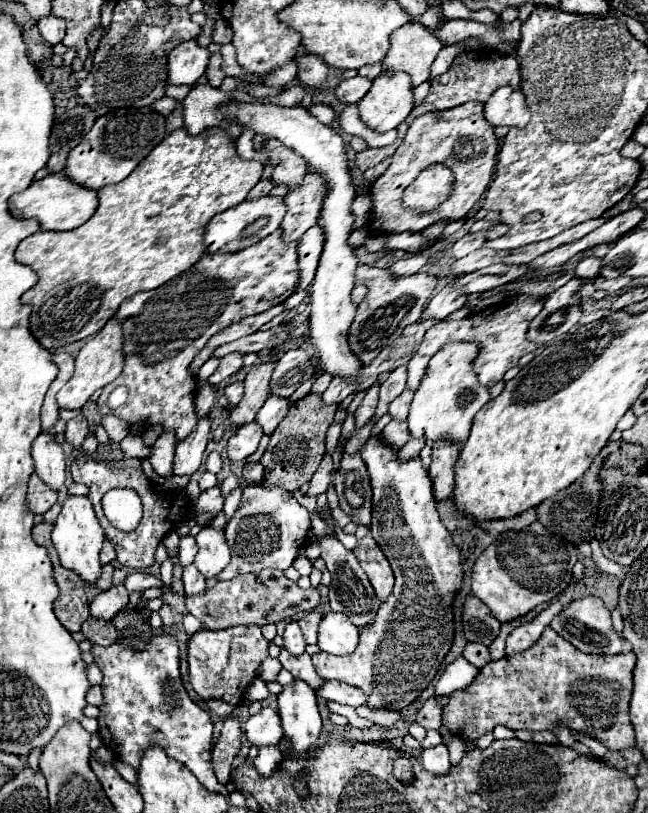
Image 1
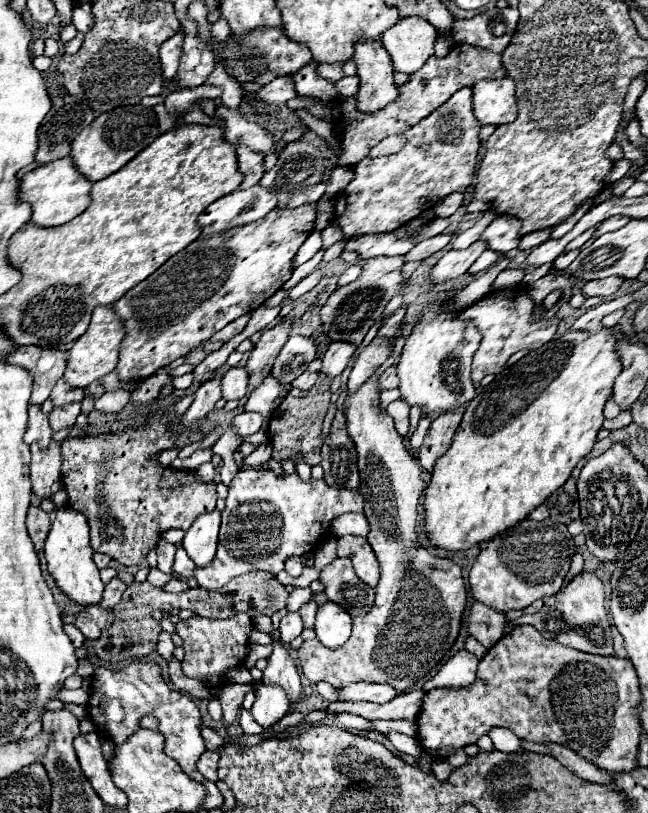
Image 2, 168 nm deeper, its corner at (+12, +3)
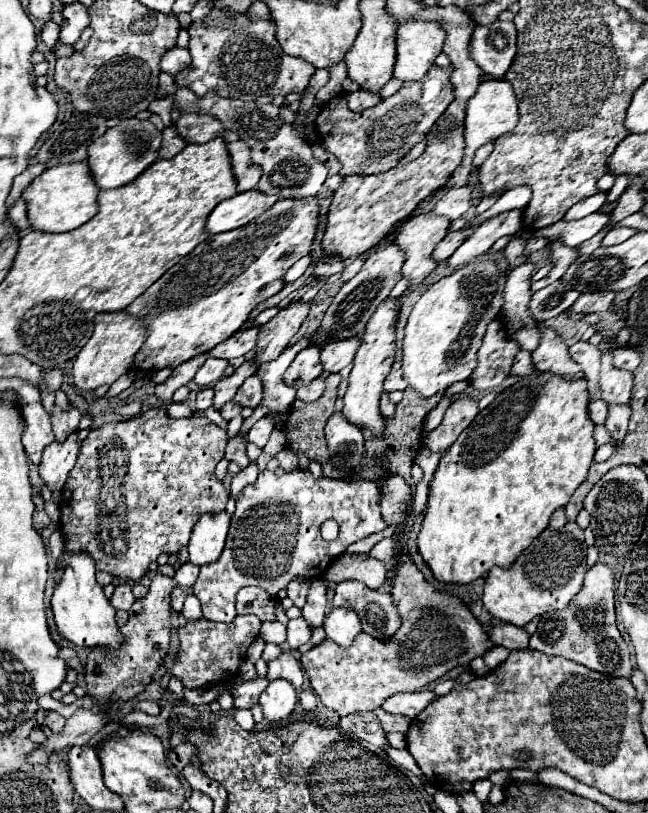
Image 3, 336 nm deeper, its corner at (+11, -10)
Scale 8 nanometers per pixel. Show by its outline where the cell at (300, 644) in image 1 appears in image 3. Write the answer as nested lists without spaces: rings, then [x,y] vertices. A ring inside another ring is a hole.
[[[303,617],[291,619],[287,623],[287,643],[291,645],[291,649],[297,649],[299,645],[307,643],[309,639],[311,639],[311,627],[307,621],[303,621]]]

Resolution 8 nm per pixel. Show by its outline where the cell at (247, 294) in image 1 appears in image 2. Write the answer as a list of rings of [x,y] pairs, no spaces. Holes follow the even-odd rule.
[[[302,206],[296,210],[274,210],[262,220],[232,228],[224,234],[200,236],[188,248],[172,256],[162,268],[158,268],[144,282],[136,284],[114,304],[114,312],[124,320],[124,340],[120,346],[120,362],[116,374],[122,384],[140,384],[160,368],[168,366],[176,358],[188,354],[194,346],[208,340],[214,332],[222,330],[228,322],[256,310],[272,294],[276,294],[292,276],[292,260],[314,228],[316,208]]]

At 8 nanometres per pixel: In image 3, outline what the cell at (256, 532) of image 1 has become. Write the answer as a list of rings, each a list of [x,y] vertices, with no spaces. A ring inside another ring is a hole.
[[[275,469],[275,471],[261,471],[257,481],[253,485],[247,485],[239,495],[237,495],[237,509],[231,519],[229,535],[227,535],[227,545],[213,565],[203,565],[201,573],[193,585],[193,593],[201,599],[203,605],[203,617],[209,621],[221,621],[221,623],[231,623],[237,617],[235,611],[235,595],[241,587],[261,587],[273,597],[285,589],[295,577],[301,579],[317,579],[323,577],[329,563],[333,563],[339,555],[345,553],[345,549],[363,539],[369,537],[371,533],[383,531],[387,523],[381,517],[381,489],[373,481],[339,481],[339,479],[329,479],[329,477],[319,477],[315,479],[311,471],[303,469]],[[327,519],[335,519],[339,523],[339,537],[335,541],[323,541],[321,537],[321,525]]]

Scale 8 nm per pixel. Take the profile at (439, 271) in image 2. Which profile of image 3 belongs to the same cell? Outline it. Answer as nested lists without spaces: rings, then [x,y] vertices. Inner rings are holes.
[[[513,209],[507,213],[499,213],[487,221],[483,221],[479,227],[475,227],[475,231],[463,241],[463,245],[447,259],[447,263],[451,267],[461,267],[469,261],[473,261],[475,257],[479,257],[481,253],[489,251],[491,245],[503,237],[503,235],[515,235],[521,229],[521,211]]]

